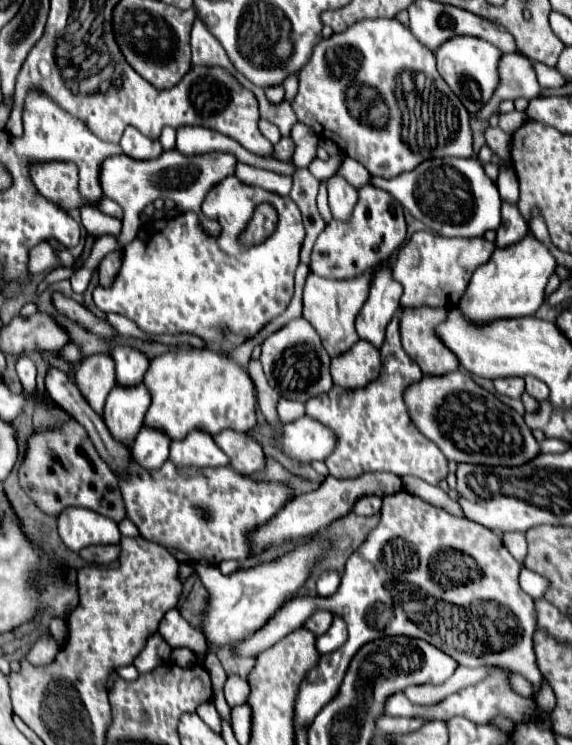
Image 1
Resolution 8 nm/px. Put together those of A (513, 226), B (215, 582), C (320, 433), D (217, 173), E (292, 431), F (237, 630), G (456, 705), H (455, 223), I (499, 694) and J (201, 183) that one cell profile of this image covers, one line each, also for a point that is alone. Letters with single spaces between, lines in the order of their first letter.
A
B F
C E
D J
G I
H

